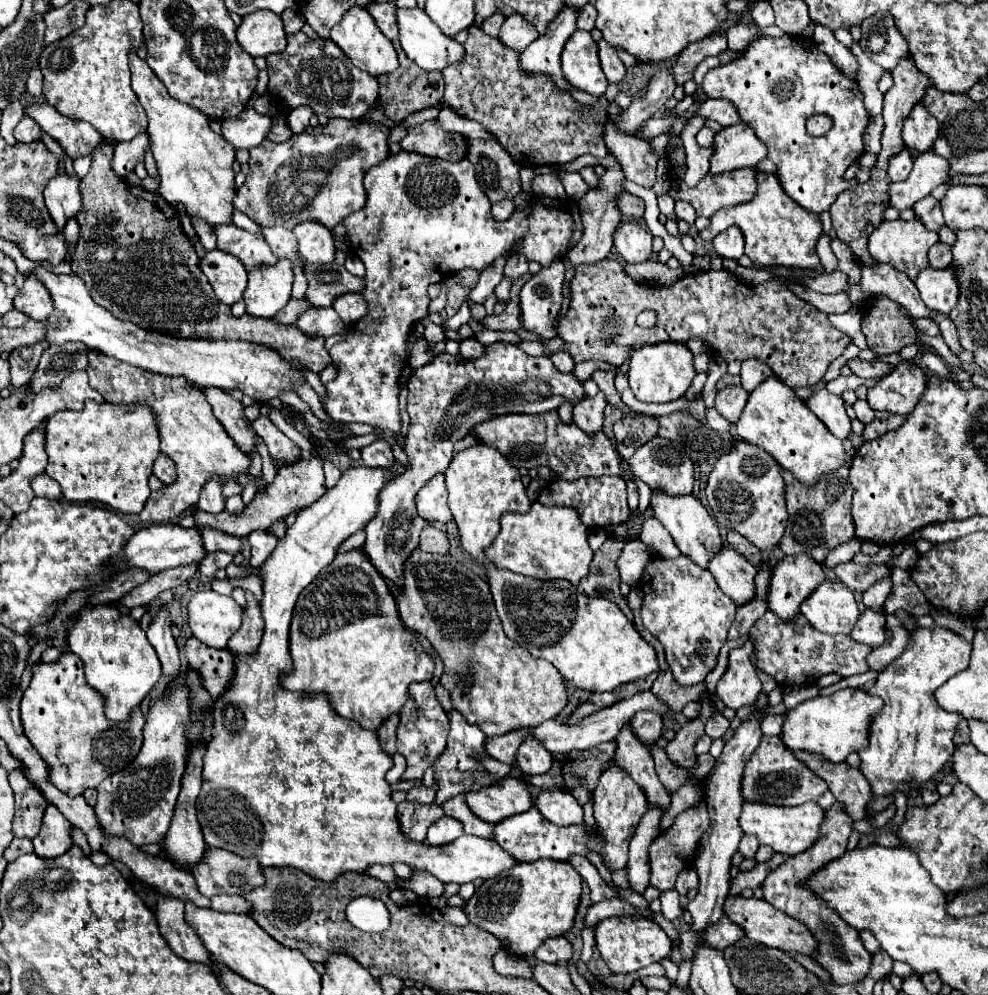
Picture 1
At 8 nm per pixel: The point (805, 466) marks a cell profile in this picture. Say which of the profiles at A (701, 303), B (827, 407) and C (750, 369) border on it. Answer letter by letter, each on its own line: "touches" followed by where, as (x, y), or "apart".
A: touches (783, 382)
B: touches (821, 421)
C: touches (761, 382)

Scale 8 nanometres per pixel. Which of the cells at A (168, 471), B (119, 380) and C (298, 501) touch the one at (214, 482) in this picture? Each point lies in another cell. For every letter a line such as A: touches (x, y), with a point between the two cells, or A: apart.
A: apart
B: touches (204, 483)
C: touches (209, 511)

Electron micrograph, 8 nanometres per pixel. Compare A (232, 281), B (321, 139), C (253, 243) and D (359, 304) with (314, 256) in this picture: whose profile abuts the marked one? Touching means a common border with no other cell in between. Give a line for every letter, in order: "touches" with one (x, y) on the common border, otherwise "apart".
A: apart
B: touches (313, 220)
C: apart
D: apart

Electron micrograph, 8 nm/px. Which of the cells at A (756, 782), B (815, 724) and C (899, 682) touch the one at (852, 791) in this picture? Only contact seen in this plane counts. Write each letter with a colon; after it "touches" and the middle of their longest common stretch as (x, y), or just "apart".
A: touches (811, 769)
B: touches (819, 757)
C: touches (868, 782)

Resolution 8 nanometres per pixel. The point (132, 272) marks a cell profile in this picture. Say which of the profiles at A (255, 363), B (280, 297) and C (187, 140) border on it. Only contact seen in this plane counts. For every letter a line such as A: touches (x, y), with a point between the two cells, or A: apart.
A: touches (169, 334)
B: touches (258, 315)
C: touches (166, 199)

